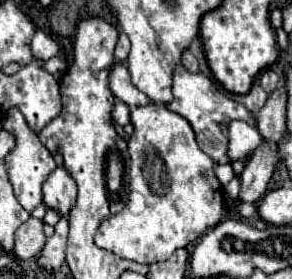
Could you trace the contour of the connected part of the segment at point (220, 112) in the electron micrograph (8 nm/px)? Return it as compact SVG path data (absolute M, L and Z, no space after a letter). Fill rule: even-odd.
M177 66L177 70L175 70L173 100L167 104L167 108L171 108L171 112L177 112L185 120L189 120L189 124L193 126L193 130L197 134L199 148L205 154L209 154L215 162L221 162L221 164L229 162L229 158L227 158L227 128L223 124L229 120L247 120L247 122L255 124L255 118L243 104L227 98L205 74L201 74L201 72L191 74L183 66Z

